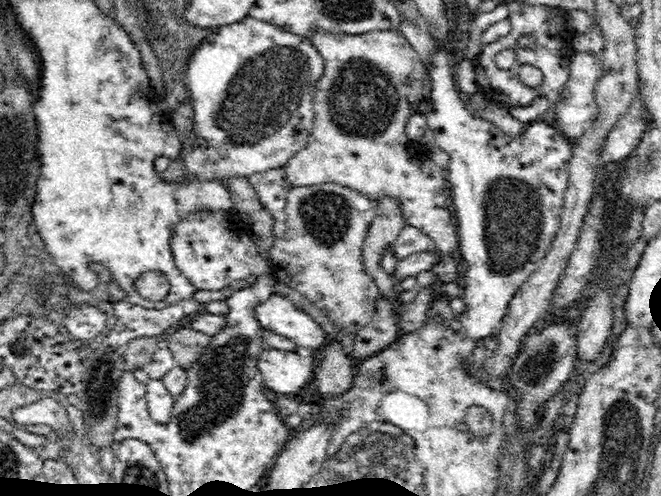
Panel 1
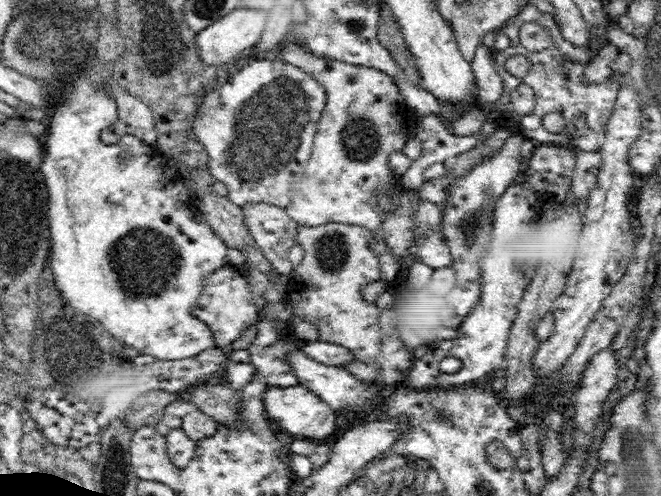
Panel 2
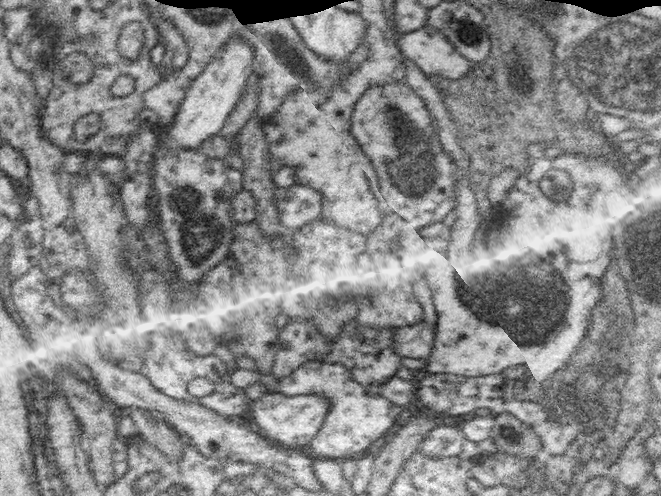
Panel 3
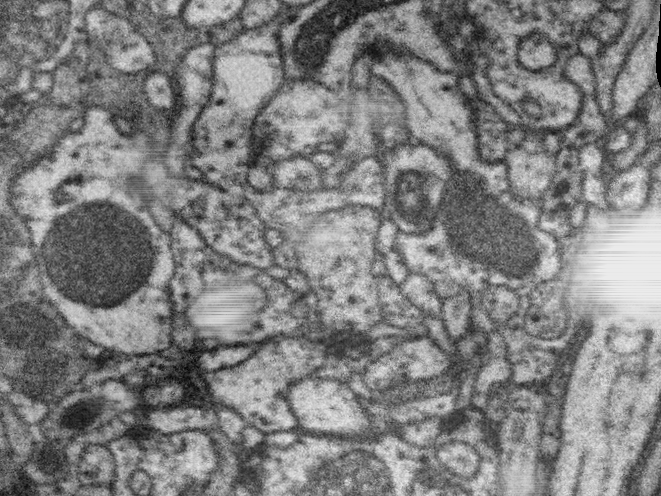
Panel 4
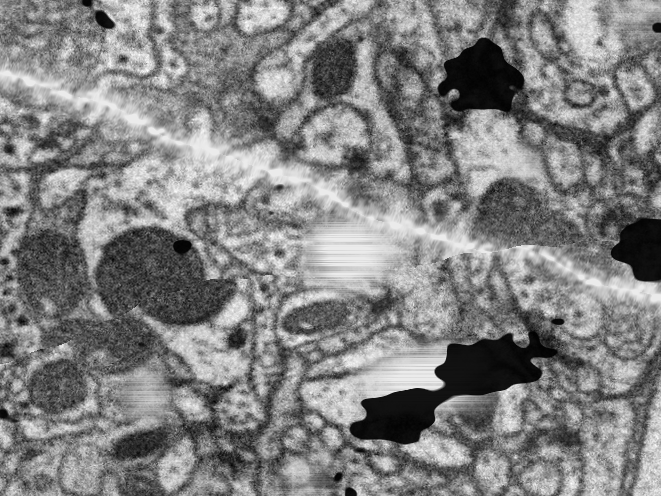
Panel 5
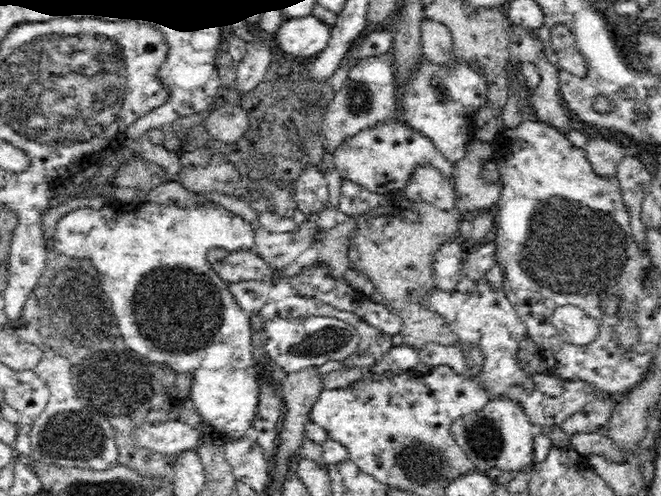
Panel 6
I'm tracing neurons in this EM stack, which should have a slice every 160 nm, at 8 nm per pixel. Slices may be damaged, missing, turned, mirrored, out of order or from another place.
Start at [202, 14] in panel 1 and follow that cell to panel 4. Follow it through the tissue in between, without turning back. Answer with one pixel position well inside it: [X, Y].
[213, 3]

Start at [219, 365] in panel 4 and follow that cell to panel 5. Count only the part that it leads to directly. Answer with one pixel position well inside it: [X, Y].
[390, 343]

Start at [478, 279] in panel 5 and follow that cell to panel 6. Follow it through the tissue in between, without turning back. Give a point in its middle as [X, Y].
[482, 258]

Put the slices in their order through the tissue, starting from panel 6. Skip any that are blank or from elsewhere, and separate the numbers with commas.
6, 5, 4, 3, 2, 1

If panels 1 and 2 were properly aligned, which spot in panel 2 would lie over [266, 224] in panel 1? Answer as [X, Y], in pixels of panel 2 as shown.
[270, 265]

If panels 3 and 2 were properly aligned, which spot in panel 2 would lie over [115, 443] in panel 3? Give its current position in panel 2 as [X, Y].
[540, 426]

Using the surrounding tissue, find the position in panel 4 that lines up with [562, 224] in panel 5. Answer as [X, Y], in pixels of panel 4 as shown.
[532, 211]

